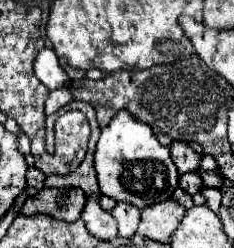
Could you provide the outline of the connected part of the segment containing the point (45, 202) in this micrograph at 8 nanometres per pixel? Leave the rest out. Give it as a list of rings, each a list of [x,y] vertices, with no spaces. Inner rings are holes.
[[[43,188],[39,190],[37,196],[25,200],[21,212],[25,216],[49,214],[55,220],[75,222],[81,218],[85,202],[87,202],[87,196],[83,196],[83,190],[79,188],[71,188],[67,196],[63,196],[59,188]]]

